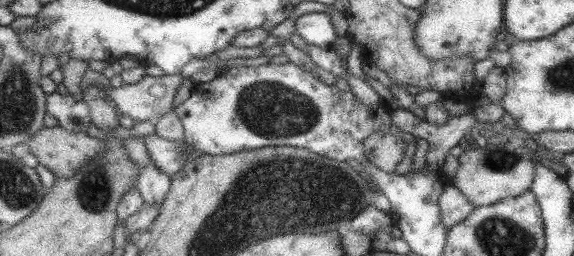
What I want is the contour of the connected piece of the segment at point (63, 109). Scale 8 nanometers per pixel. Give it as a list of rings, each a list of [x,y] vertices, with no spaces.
[[[53,93],[47,96],[46,114],[54,116],[60,126],[76,124],[78,132],[87,132],[92,124],[89,106],[84,101],[76,101],[70,94]]]

